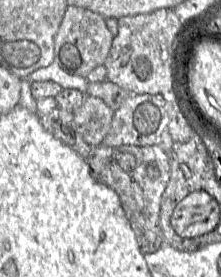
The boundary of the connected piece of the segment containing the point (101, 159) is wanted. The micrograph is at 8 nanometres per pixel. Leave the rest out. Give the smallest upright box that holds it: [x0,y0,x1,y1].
[86,145,170,255]

